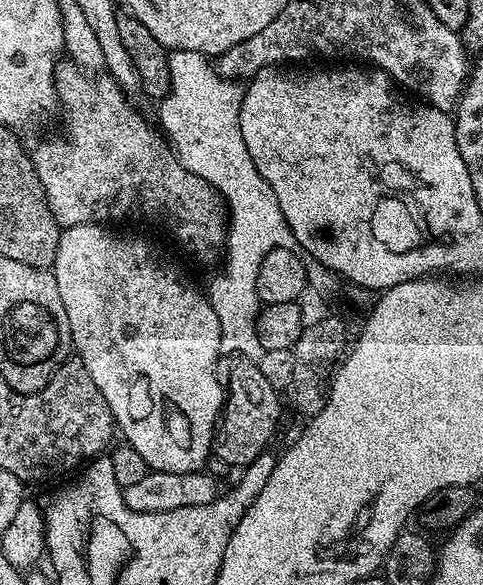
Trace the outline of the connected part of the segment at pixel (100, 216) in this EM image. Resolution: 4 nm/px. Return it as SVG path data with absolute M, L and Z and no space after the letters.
M61 60L57 63L57 71L53 74L53 86L57 89L57 100L59 110L65 113L65 138L57 138L54 142L41 142L37 147L32 147L31 157L35 164L35 172L39 172L39 180L45 185L45 195L47 204L55 216L55 220L62 228L66 226L78 226L79 224L117 224L113 222L146 222L149 226L158 226L161 230L166 230L183 249L189 254L198 254L205 262L213 262L222 257L225 249L225 236L227 233L227 210L223 205L220 194L214 190L207 180L187 172L183 164L177 158L176 153L171 149L168 141L163 137L162 131L156 125L153 126L125 99L126 91L118 82L108 76L95 78L92 73L86 72L72 60Z

